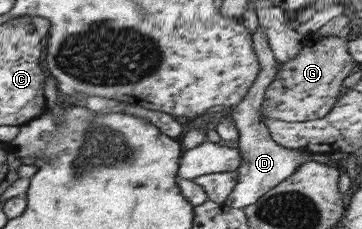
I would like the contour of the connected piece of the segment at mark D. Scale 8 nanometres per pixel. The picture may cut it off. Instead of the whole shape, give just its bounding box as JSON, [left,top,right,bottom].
[225,25,311,209]

